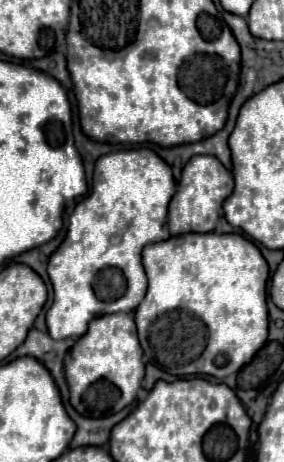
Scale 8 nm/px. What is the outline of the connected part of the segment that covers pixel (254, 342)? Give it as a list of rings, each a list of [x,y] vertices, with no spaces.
[[[182,234],[170,240],[148,244],[142,252],[148,276],[148,292],[134,312],[138,338],[148,362],[154,362],[168,374],[188,376],[206,374],[226,378],[238,372],[268,338],[266,280],[268,264],[260,250],[240,234]]]

